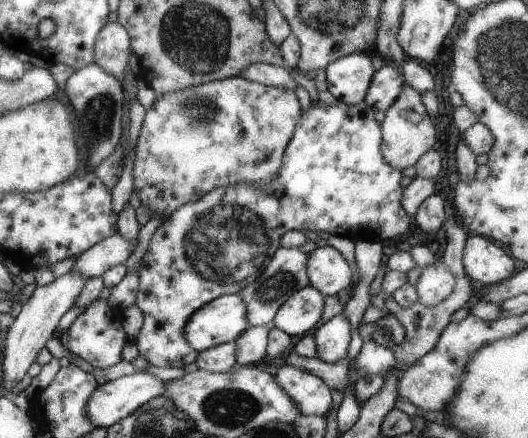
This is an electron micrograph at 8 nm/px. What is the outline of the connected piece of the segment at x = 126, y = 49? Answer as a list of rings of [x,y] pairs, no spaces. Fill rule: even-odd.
[[[108,22],[98,32],[94,44],[94,63],[116,76],[122,85],[132,53],[131,44],[130,34],[120,22]]]

